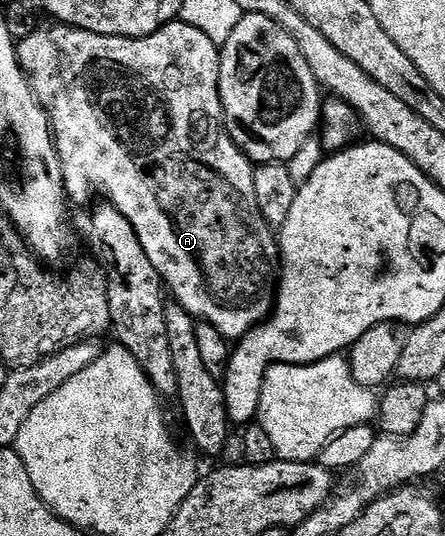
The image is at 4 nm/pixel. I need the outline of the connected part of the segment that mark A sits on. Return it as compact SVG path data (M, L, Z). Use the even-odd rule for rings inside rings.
M174 20L168 25L163 25L157 33L151 33L149 37L111 37L110 35L98 35L90 31L82 31L81 29L74 29L67 25L59 23L53 24L53 29L43 29L37 27L32 30L30 36L22 39L16 46L16 57L20 61L20 65L24 68L24 73L32 82L37 97L40 98L40 104L48 110L48 115L52 123L52 132L56 138L56 151L60 154L60 166L64 172L64 187L65 190L73 191L72 189L85 189L86 192L92 193L97 189L102 193L103 198L108 197L116 189L116 184L121 181L122 184L128 185L132 181L132 197L116 197L111 198L111 205L118 211L122 211L122 215L134 227L134 231L138 235L138 239L142 243L142 247L146 251L146 259L150 259L150 263L154 263L154 271L159 275L161 281L164 282L165 290L170 294L171 300L175 304L182 306L191 317L195 317L197 322L205 325L214 326L219 333L229 339L239 339L244 337L251 329L256 328L257 325L263 325L272 315L272 306L274 304L274 285L268 282L268 277L275 278L278 273L278 262L280 259L280 247L278 244L277 234L274 232L273 226L266 223L266 219L262 215L262 211L258 207L258 195L254 195L254 175L252 174L254 165L248 160L248 156L241 151L234 143L234 139L226 132L225 126L222 124L224 120L224 108L220 102L220 49L215 43L210 41L209 36L204 35L197 27L192 27L182 20Z

